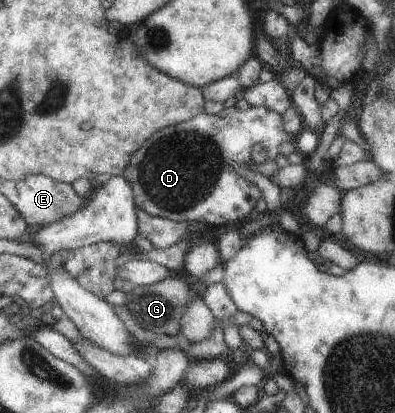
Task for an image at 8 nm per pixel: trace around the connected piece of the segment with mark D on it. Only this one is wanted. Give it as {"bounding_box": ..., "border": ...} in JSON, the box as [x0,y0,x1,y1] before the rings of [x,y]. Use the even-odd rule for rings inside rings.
{"bounding_box":[122,106,297,227],"border":[[[234,106],[230,109],[224,108],[217,114],[207,114],[203,111],[189,120],[157,131],[140,149],[137,149],[136,153],[131,155],[122,177],[134,192],[136,206],[148,215],[166,218],[179,224],[199,222],[230,227],[233,221],[248,215],[262,197],[258,187],[237,174],[231,163],[244,164],[270,179],[279,169],[274,161],[279,146],[284,142],[293,143],[294,139],[297,139],[297,134],[288,135],[282,124],[281,114],[260,106],[250,106],[245,111]],[[255,145],[262,145],[269,156],[263,165],[255,165],[252,162],[251,154]]]}

